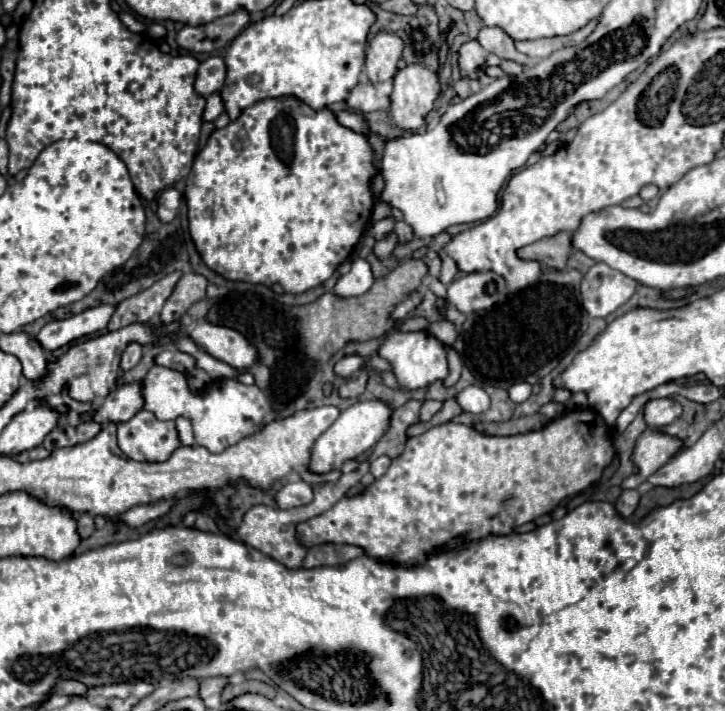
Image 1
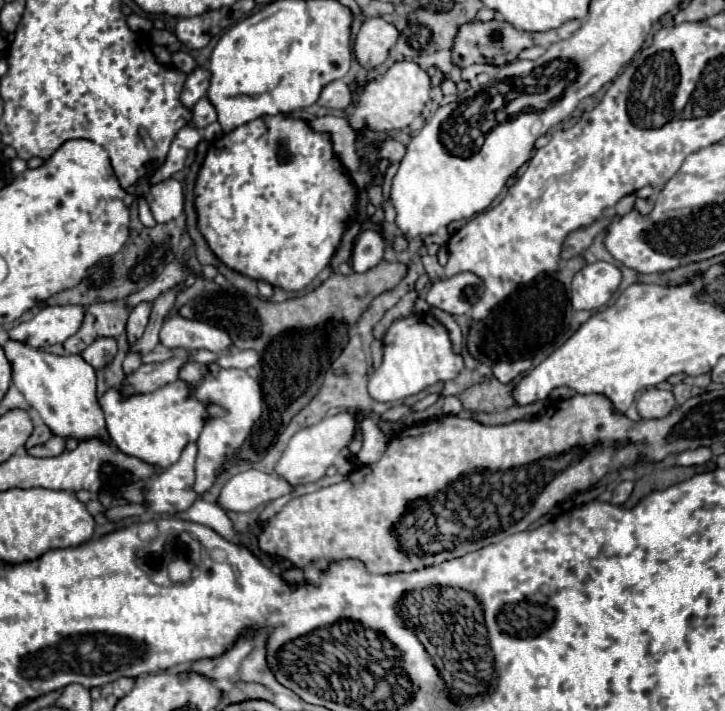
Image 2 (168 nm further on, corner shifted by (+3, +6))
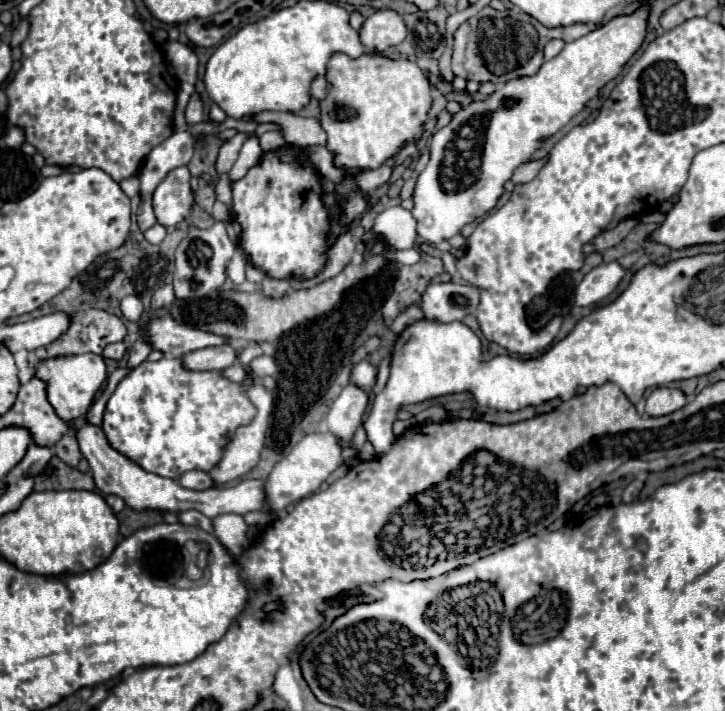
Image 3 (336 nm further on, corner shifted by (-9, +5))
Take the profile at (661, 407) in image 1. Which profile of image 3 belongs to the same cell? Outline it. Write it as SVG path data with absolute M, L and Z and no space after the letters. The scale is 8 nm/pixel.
M658 387L646 399L646 413L650 417L662 417L682 409L684 405L686 405L686 395L680 389Z

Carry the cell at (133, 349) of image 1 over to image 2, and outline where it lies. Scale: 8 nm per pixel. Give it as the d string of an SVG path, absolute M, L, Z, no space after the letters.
M140 302L140 304L136 304L132 308L132 312L128 316L128 324L126 324L126 332L128 332L130 344L136 342L142 336L144 328L148 324L148 318L150 318L150 310L152 310L150 302Z

